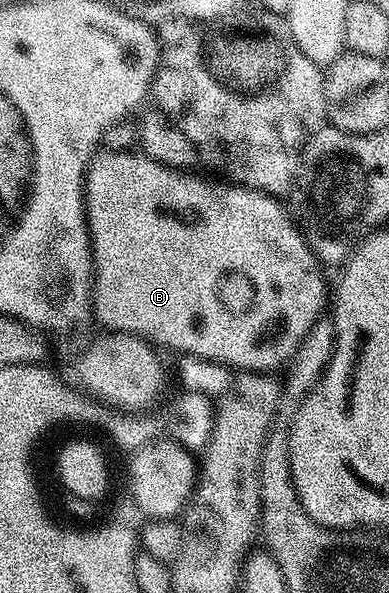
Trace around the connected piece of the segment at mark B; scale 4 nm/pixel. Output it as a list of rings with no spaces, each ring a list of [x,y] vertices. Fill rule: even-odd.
[[[140,152],[111,154],[94,153],[85,171],[83,205],[89,228],[89,240],[93,247],[93,293],[91,295],[91,314],[105,325],[104,329],[118,334],[136,334],[146,342],[169,350],[177,350],[178,355],[190,354],[207,361],[220,362],[237,372],[277,372],[281,365],[292,359],[299,344],[311,332],[311,324],[326,313],[325,278],[321,275],[323,266],[312,254],[306,235],[297,231],[298,223],[280,206],[276,197],[264,194],[261,190],[248,190],[238,184],[226,185],[224,181],[212,182],[200,178],[189,170],[172,170]]]

